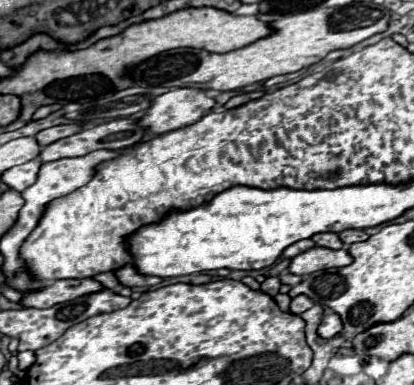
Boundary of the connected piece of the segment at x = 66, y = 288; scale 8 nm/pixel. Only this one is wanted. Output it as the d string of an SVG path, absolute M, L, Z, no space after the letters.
M59 279L49 285L35 287L35 291L27 291L21 299L21 307L53 307L87 293L95 293L101 287L103 285L93 279Z

